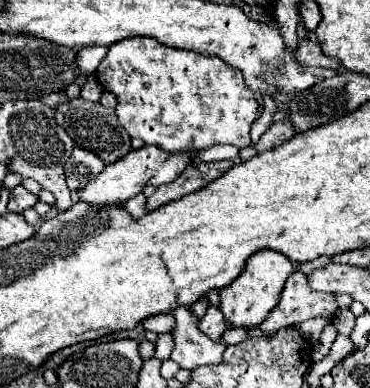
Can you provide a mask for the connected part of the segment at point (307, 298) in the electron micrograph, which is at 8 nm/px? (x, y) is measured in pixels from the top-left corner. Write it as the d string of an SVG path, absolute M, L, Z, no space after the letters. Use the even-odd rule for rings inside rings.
M295 271L285 283L279 303L259 325L259 329L263 333L273 335L283 327L297 325L311 317L333 317L335 311L337 311L335 297L331 293L311 291L307 285L307 277Z

